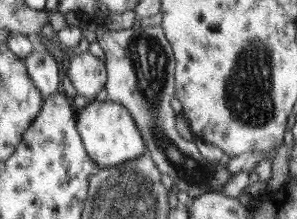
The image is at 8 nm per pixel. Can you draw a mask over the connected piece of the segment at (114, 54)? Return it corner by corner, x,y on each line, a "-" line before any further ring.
134,22
133,27
130,29
120,29
120,30
110,30
106,27
99,26
95,30
98,42
104,51
105,56
105,66
107,69
107,83
105,84
105,88
107,90
107,98
111,101
120,103
127,107
129,113
133,115
135,119
138,129
140,129
141,134
143,135
146,142
146,150
150,155
150,158
153,158
153,161
156,162
158,168
161,169
162,174
168,174
170,178
173,178
174,185
177,187
177,190
182,190
182,192
186,192
189,196
189,200
195,199
197,196
203,195
204,193
220,191
222,190
222,186
226,184
230,178
235,175
231,174
228,169
228,159
230,158
228,155
224,155
220,161
210,161
210,158
206,158
206,154
202,154
202,146
198,146
198,142
188,141
186,138
182,138
182,130
178,130
178,106
174,106
174,97
177,93
177,57
174,54
173,47
169,42
169,39
165,35
165,31
159,25
154,27
145,27
141,25
140,22

